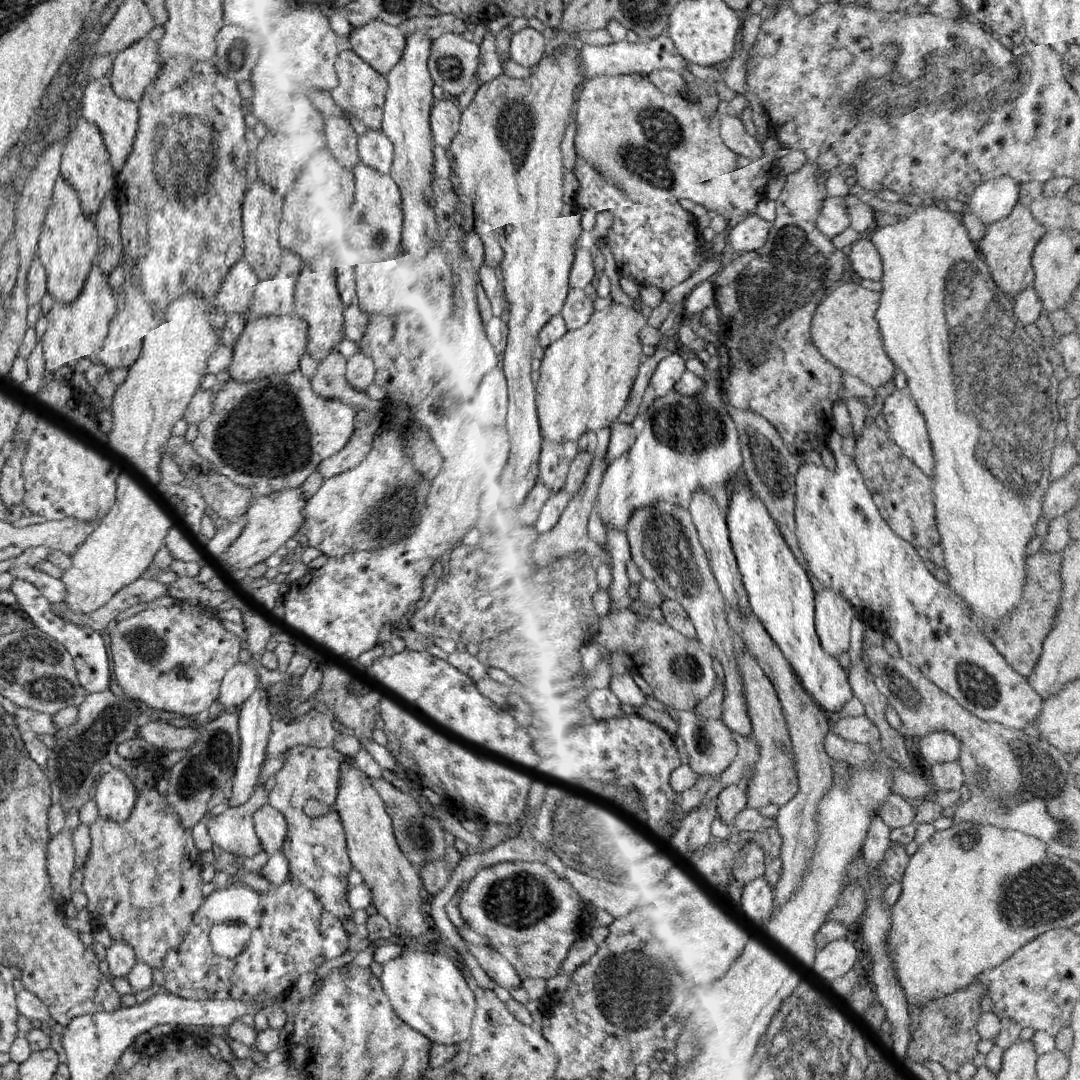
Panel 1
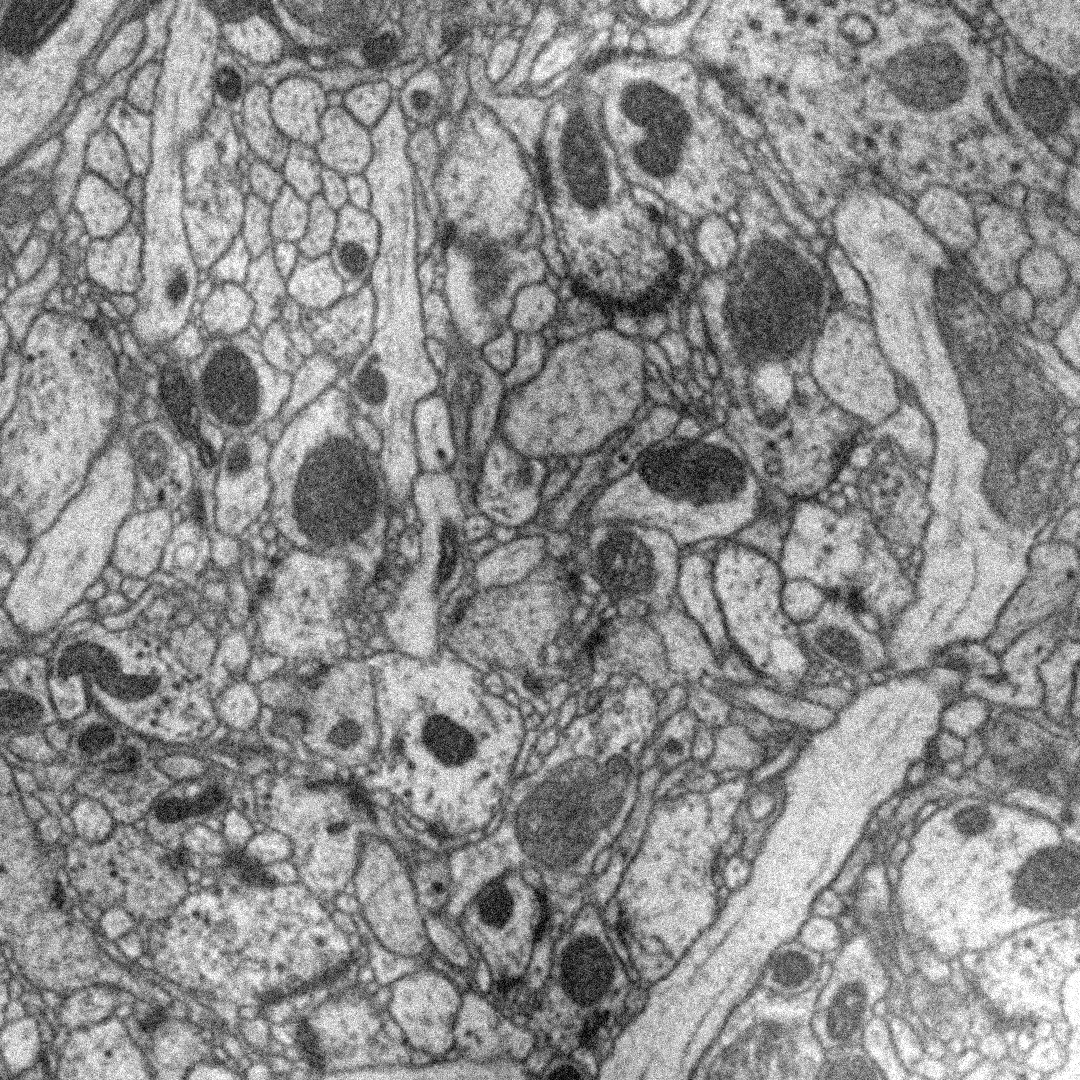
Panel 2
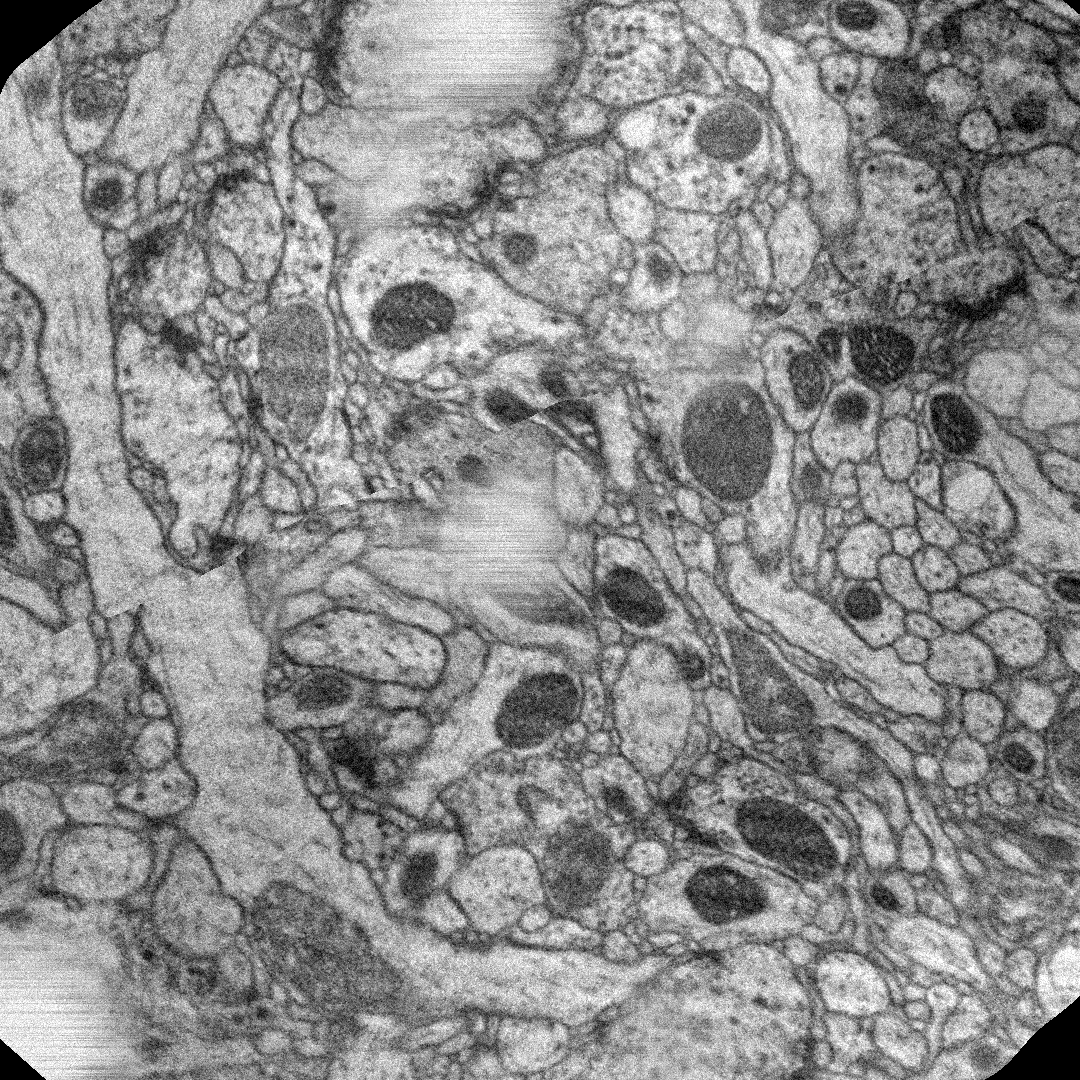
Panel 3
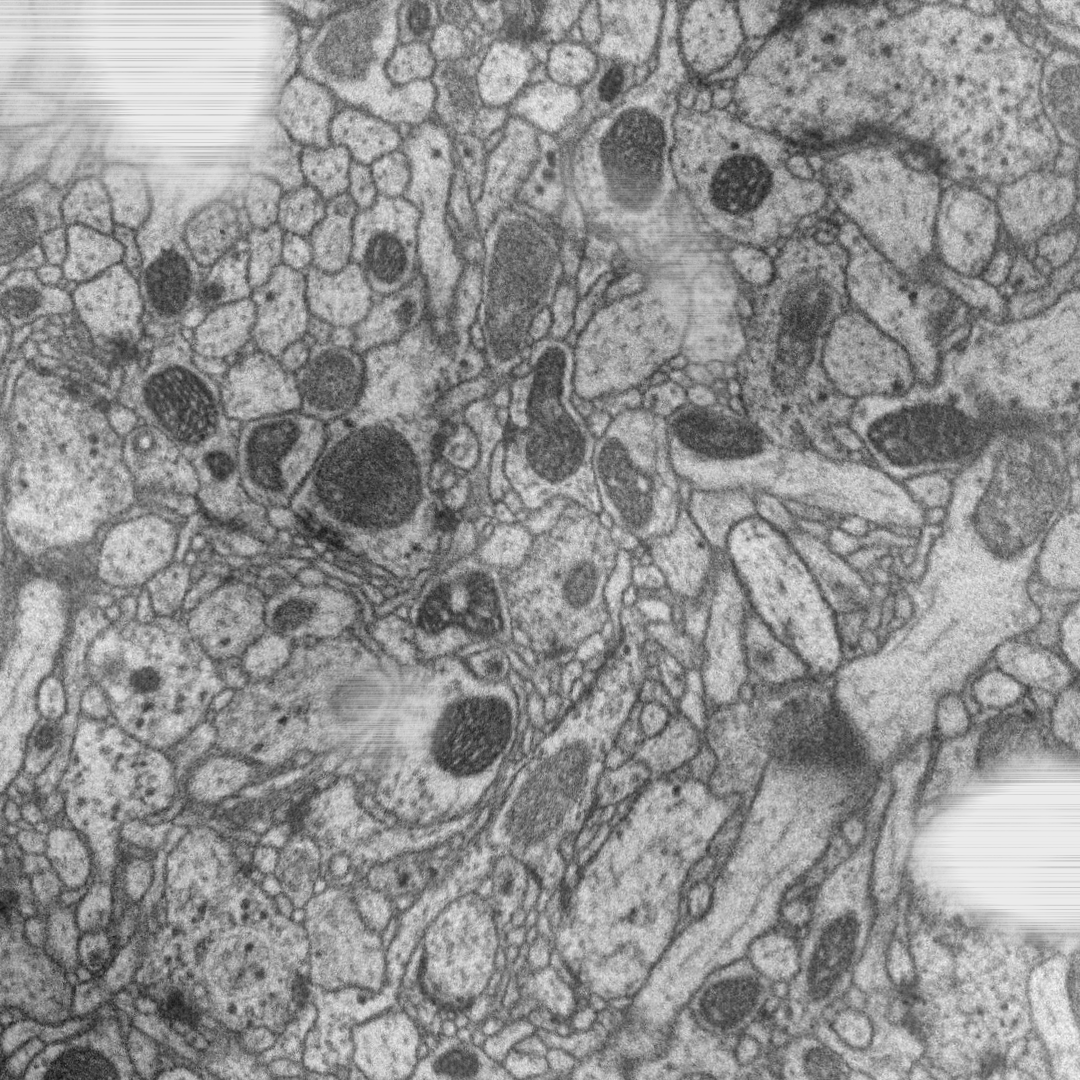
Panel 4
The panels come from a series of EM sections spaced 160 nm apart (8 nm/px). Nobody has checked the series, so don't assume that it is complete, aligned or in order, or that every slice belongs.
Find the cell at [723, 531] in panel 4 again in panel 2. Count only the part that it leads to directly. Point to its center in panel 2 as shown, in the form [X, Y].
[766, 532]

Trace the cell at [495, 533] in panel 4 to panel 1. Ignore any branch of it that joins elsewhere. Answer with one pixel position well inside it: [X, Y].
[569, 535]

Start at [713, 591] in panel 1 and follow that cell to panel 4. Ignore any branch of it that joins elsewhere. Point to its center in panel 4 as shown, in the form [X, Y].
[636, 485]

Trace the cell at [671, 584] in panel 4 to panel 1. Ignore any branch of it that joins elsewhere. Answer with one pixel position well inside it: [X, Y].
[775, 781]

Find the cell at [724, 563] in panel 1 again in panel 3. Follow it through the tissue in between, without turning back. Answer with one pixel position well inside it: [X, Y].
[351, 586]

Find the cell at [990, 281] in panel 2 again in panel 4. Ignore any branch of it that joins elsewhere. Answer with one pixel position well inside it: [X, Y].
[1031, 207]

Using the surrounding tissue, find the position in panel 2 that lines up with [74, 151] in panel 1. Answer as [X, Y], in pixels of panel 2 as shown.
[98, 145]

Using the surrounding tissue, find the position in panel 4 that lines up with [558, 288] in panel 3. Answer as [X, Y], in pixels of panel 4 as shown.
[376, 661]

